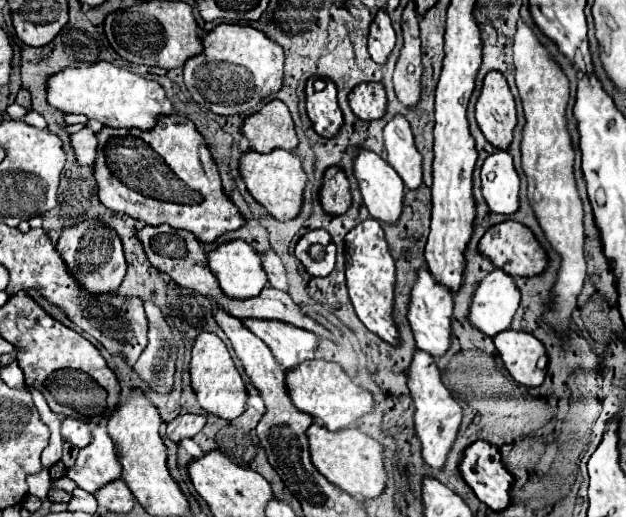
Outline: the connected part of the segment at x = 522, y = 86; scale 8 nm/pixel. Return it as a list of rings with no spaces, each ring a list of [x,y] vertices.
[[[520,18],[514,34],[514,66],[520,100],[524,106],[526,126],[522,134],[522,168],[528,178],[528,198],[538,216],[538,222],[546,234],[546,240],[562,256],[558,280],[552,288],[554,302],[544,314],[558,334],[568,330],[570,316],[576,308],[576,298],[586,278],[584,260],[584,210],[574,178],[574,148],[568,132],[566,106],[570,100],[570,82],[562,68],[552,60],[550,52],[540,44],[534,30]]]

